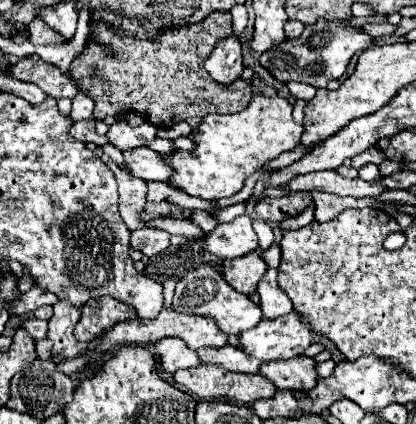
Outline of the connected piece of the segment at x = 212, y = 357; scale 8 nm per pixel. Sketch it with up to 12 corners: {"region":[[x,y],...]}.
{"region":[[199,348],[203,364],[231,372],[257,374],[261,360],[251,360],[241,348]]}

